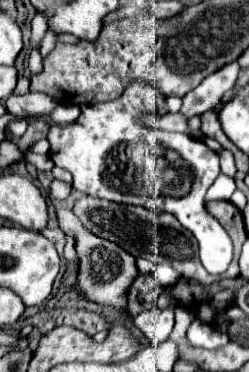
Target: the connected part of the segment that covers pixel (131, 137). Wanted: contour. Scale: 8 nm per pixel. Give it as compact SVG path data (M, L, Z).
M132 82L114 102L82 104L82 114L72 126L52 126L48 130L50 160L68 170L74 178L74 188L88 196L174 214L196 236L202 266L210 274L224 274L232 262L232 240L204 206L206 190L220 174L218 154L202 140L180 132L164 142L160 140L162 152L160 148L154 152L150 132L136 122L136 116L150 112L154 100L156 106L162 106L162 96L154 86Z

